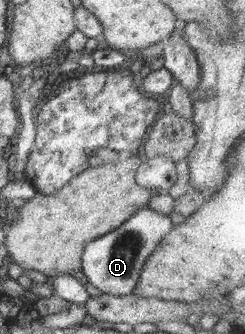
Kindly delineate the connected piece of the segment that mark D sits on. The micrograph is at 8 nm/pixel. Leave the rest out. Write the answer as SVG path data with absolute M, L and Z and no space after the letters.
M152 207L138 209L126 223L86 244L81 257L81 271L87 281L104 294L118 297L132 294L146 258L154 252L162 238L170 233L173 224L170 216L162 215Z

